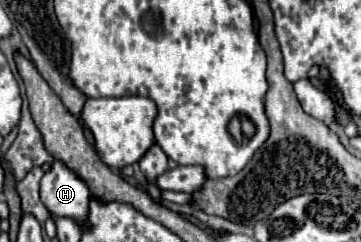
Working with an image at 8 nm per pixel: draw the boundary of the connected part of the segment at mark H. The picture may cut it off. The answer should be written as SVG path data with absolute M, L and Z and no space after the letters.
M54 159L50 171L44 173L40 181L40 199L50 213L82 221L82 217L86 217L90 191L72 169Z

